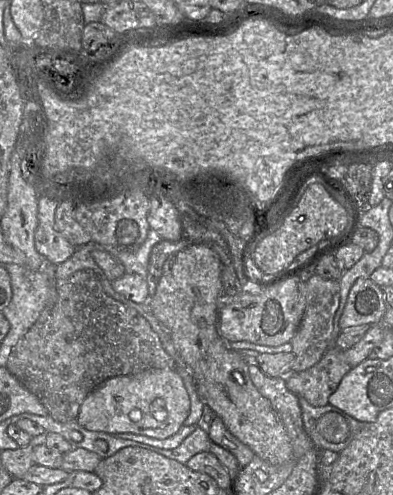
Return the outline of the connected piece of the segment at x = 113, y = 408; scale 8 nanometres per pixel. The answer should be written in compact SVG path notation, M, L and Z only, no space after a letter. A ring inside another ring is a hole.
M150 368L107 379L81 404L77 422L90 431L108 434L134 433L156 439L176 434L190 414L190 398L175 369Z

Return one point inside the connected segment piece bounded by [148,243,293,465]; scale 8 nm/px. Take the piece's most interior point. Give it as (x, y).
(187, 299)

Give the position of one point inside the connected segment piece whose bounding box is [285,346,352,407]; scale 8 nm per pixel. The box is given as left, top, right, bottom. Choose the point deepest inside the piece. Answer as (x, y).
(316, 384)

